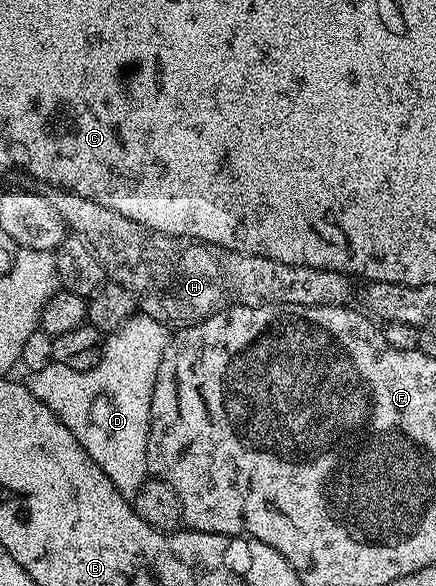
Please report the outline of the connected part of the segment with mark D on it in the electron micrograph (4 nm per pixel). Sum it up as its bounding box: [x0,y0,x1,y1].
[26,313,170,501]

